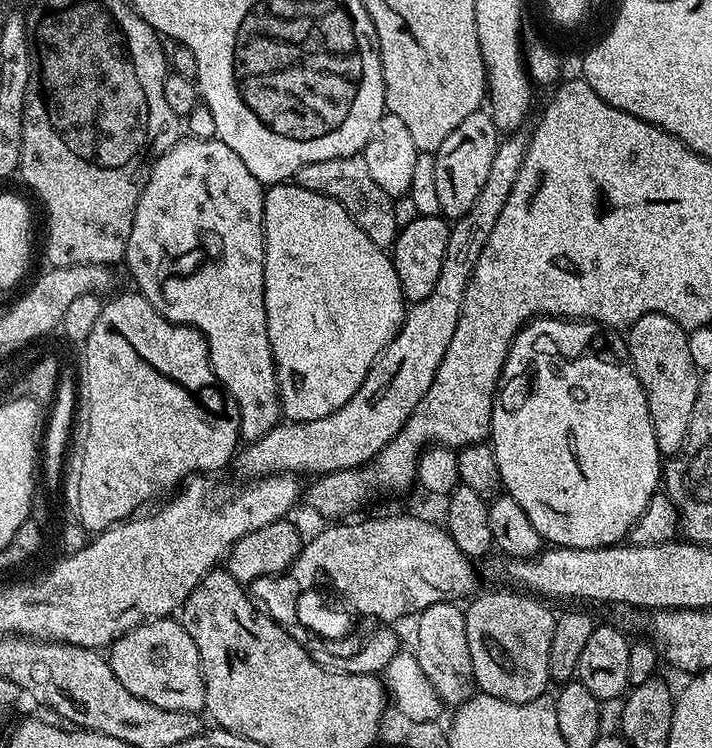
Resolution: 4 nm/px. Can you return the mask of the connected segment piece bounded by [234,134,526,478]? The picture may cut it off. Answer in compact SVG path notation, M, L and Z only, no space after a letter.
M520 134L509 135L497 143L490 174L478 198L474 198L474 206L448 229L446 258L442 258L442 270L434 290L430 290L422 302L405 311L404 325L372 363L362 386L354 390L354 398L350 398L346 406L334 410L334 414L303 422L281 422L273 426L270 434L262 434L262 438L245 443L234 460L234 468L244 478L300 472L323 474L360 468L373 460L396 437L398 430L402 430L418 402L422 402L426 390L430 390L430 382L434 382L434 374L438 374L446 346L450 346L450 338L454 338L454 329L462 314L464 291L474 274L474 266L478 266L478 254L482 254L482 246L486 246L490 230L494 230L494 222L498 222L498 214L502 214L502 206L506 206L506 198L510 198L510 190L514 190L525 147L525 137Z

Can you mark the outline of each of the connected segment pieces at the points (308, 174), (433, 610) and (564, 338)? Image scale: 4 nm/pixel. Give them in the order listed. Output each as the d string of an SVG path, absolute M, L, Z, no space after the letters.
M363 155L346 158L330 158L326 162L310 162L296 171L295 183L310 190L314 194L322 194L331 200L337 200L354 218L354 222L374 242L374 246L388 250L396 241L398 223L396 224L396 208L393 197L388 196L381 186L374 182L366 166Z
M449 599L432 604L415 617L416 645L414 651L422 674L430 678L430 686L445 705L459 706L474 694L474 666L470 662L470 646L466 642L465 609Z
M542 316L529 320L512 340L506 362L502 366L500 380L496 384L496 396L492 399L492 435L490 443L494 458L498 458L498 474L503 491L526 510L526 518L534 522L534 530L549 545L562 548L610 548L619 544L631 533L634 522L646 510L646 502L662 484L662 457L654 438L654 426L650 422L648 399L638 382L632 361L628 358L625 337L619 331L594 324L590 320L570 320L554 316Z

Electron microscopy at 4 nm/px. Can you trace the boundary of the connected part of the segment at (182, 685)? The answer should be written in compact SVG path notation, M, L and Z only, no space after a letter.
M161 618L137 624L112 641L106 659L114 670L114 678L118 678L134 698L162 706L162 710L204 712L206 690L198 646L194 646L194 638L186 634L179 619Z

